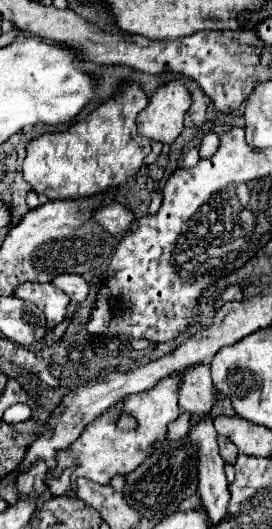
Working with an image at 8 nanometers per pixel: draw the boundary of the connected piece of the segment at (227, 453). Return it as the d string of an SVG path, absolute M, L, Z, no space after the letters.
M218 435L218 445L220 445L220 455L226 463L234 463L236 461L236 455L238 455L238 449L234 443L230 443L230 439Z

